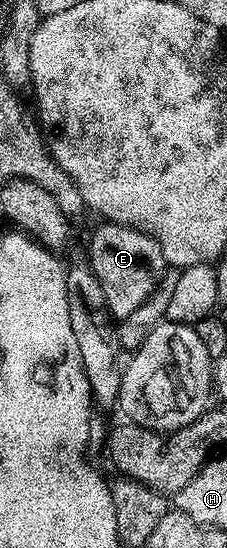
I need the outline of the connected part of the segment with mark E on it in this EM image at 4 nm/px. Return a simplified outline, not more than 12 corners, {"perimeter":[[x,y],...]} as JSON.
{"perimeter":[[115,222],[93,230],[86,263],[109,317],[161,287],[162,246]]}

